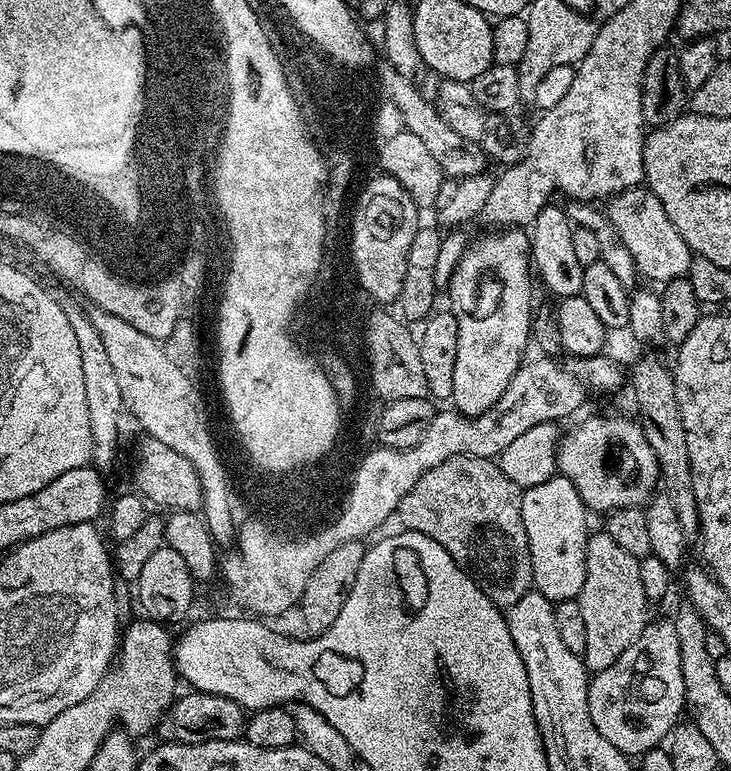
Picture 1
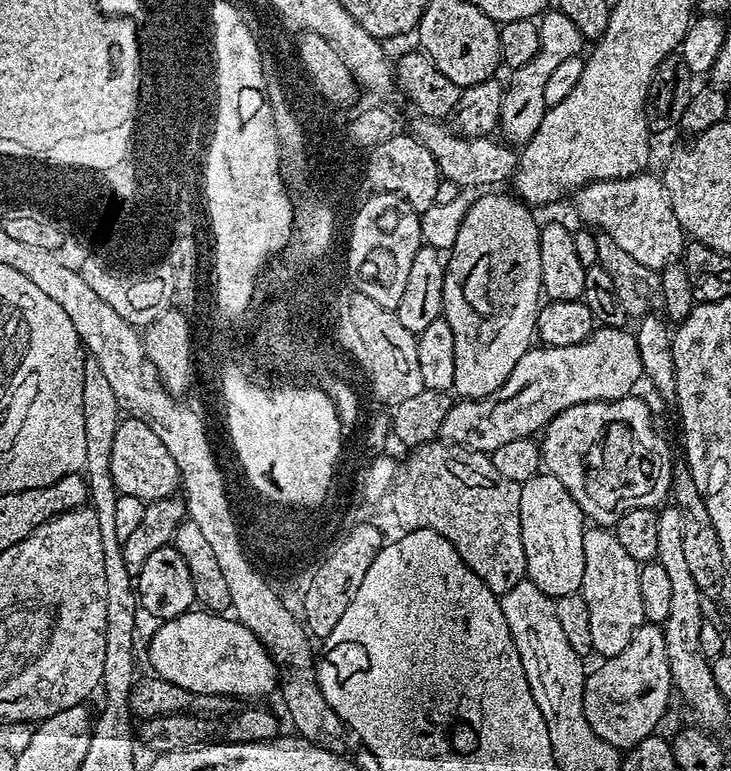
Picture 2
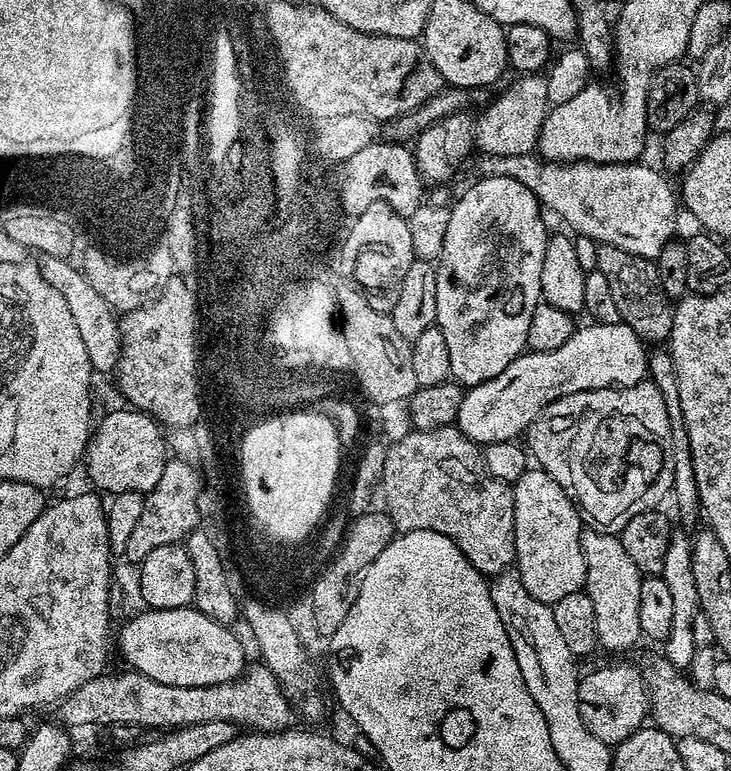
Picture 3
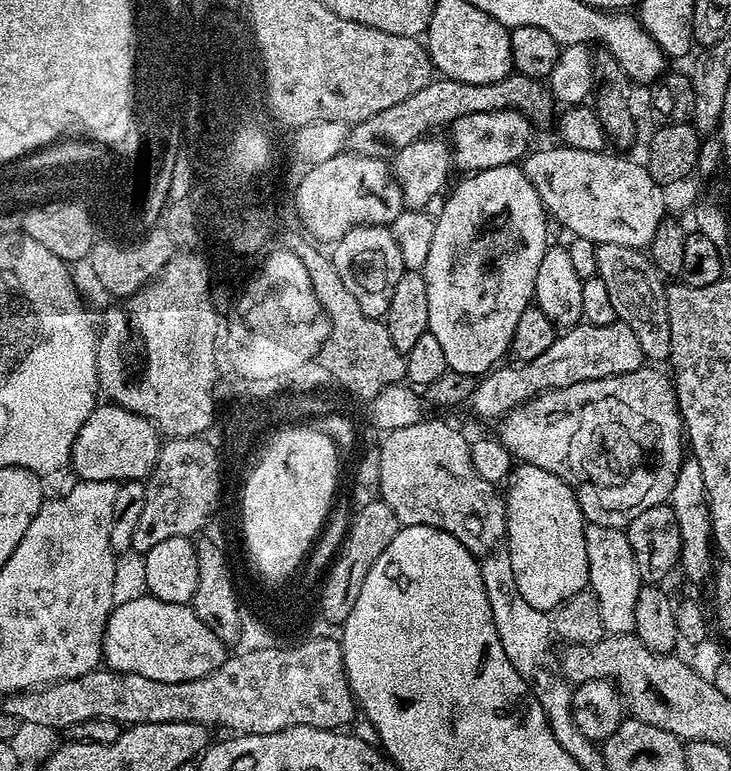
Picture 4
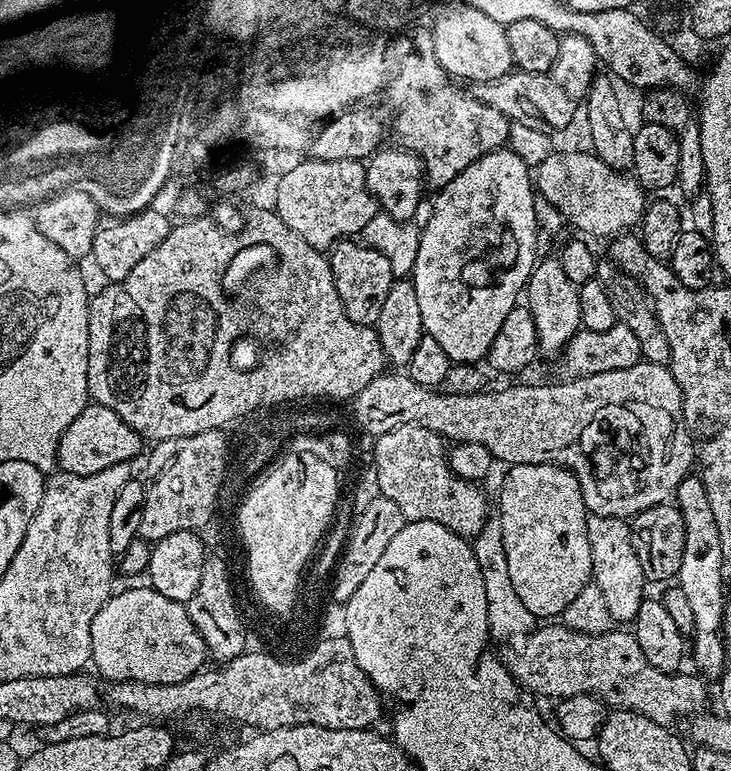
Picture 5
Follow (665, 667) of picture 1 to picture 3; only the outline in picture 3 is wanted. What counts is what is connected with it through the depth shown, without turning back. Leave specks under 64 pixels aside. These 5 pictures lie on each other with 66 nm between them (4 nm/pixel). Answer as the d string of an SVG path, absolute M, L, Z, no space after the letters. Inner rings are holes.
M608 664L594 669L589 676L587 673L578 686L578 714L582 714L586 730L606 745L615 746L630 738L650 716L648 686L641 669L632 664Z

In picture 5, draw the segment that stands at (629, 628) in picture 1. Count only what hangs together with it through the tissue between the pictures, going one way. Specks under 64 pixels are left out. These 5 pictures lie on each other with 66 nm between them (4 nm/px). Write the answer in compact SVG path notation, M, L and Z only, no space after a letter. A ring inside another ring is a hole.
M589 515L586 522L586 534L590 538L590 562L592 580L606 594L606 606L610 609L613 621L635 621L638 606L646 598L646 581L638 554L634 554L632 530L627 519L618 516Z

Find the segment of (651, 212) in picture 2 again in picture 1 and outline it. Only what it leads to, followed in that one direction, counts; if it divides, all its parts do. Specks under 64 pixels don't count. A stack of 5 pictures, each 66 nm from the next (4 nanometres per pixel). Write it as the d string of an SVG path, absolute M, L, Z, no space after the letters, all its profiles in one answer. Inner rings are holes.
M647 187L627 188L624 192L617 192L606 204L606 213L614 230L618 230L618 238L626 245L626 250L630 250L630 258L634 258L637 273L648 280L657 280L660 286L670 283L672 279L687 277L688 267L690 266L694 253L686 246L682 234L674 230L674 222L666 218L666 210L662 210L662 202L653 192L649 192Z

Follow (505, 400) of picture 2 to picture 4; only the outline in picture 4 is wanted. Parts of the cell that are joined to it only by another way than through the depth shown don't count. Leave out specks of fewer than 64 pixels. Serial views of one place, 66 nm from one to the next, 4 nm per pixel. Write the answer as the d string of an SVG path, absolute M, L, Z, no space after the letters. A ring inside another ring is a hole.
M581 322L575 328L567 329L557 335L555 342L546 350L546 354L538 354L538 358L517 363L516 368L497 367L487 373L477 383L470 401L470 407L484 420L499 421L512 408L525 404L533 396L553 388L574 386L578 382L610 378L618 374L630 374L634 370L645 367L646 359L642 350L636 347L634 330L622 323L610 326L594 326Z

